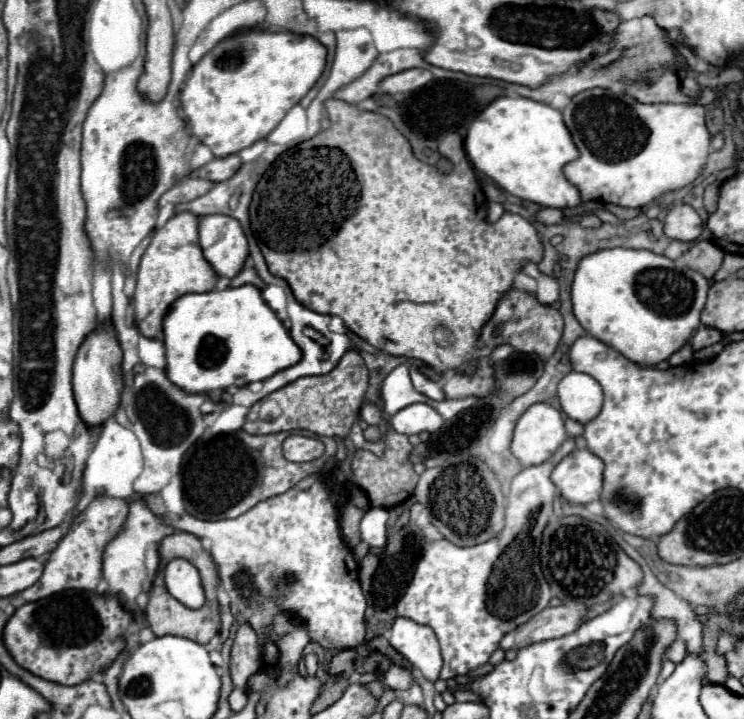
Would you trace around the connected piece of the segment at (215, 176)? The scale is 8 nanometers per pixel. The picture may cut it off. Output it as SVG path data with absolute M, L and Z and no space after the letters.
M228 155L224 159L214 159L208 165L200 167L196 175L210 181L226 181L240 169L240 165L242 165L242 159L238 155Z

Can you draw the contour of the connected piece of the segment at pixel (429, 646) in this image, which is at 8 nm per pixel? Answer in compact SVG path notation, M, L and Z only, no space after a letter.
M398 617L392 625L390 645L400 655L404 655L412 667L420 669L428 681L434 683L438 679L442 669L442 655L438 639L430 627Z

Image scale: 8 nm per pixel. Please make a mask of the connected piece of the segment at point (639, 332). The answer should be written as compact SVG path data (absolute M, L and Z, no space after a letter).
M614 247L586 255L578 263L572 283L572 305L576 319L588 335L596 337L608 347L614 347L632 363L658 365L660 361L668 361L670 355L680 351L690 341L692 333L700 327L700 313L706 303L708 287L708 279L686 267L680 259L672 261L652 251Z

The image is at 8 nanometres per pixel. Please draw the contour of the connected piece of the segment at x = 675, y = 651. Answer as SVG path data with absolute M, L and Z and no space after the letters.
M678 639L678 641L674 641L674 643L668 647L668 651L666 651L666 659L674 661L674 663L680 663L680 661L686 657L686 653L688 653L686 643L684 643L682 639Z

